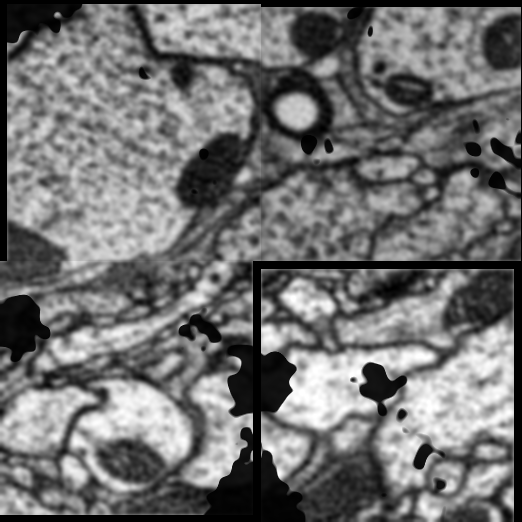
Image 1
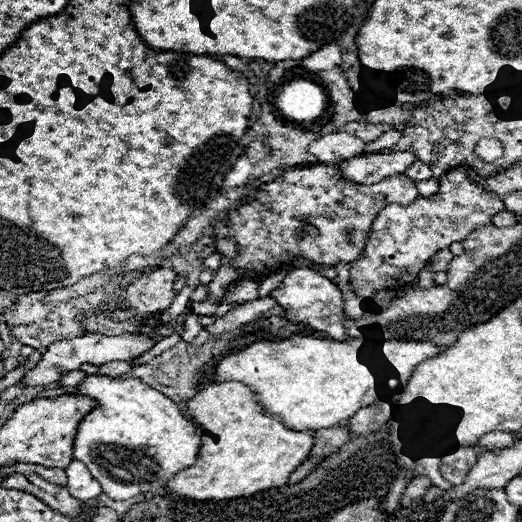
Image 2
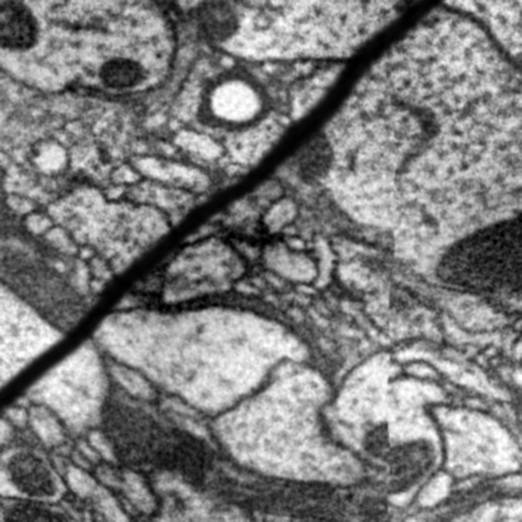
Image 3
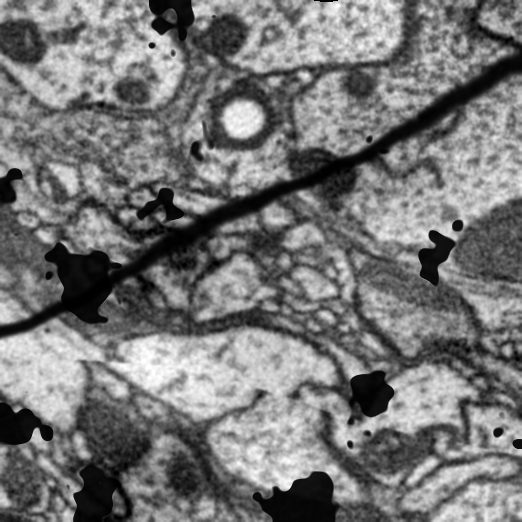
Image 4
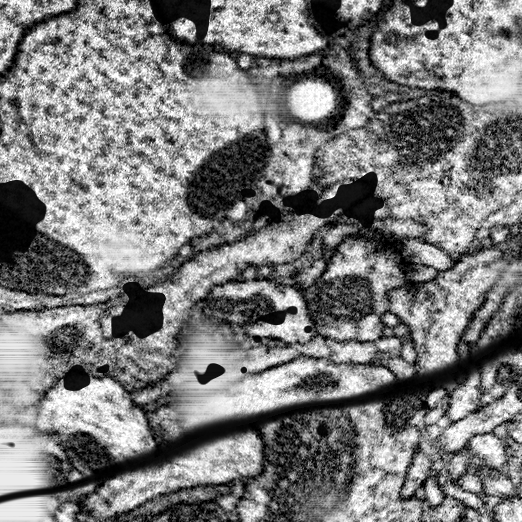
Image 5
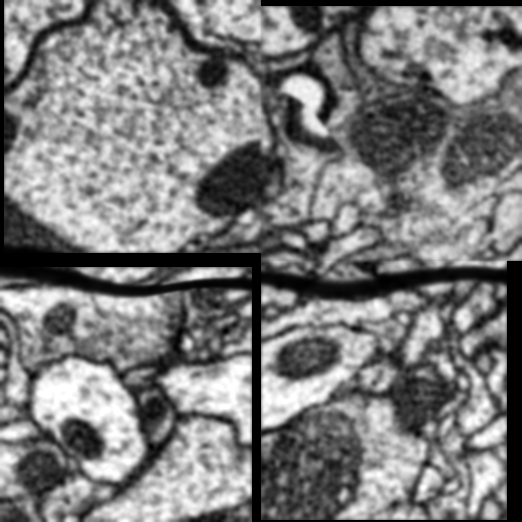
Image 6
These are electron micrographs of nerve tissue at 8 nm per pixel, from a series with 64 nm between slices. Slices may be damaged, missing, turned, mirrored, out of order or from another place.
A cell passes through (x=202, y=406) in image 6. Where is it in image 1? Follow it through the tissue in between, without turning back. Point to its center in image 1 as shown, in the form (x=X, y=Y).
(x=312, y=389)

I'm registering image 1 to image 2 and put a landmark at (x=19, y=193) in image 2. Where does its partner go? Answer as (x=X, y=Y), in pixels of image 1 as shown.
(x=26, y=196)

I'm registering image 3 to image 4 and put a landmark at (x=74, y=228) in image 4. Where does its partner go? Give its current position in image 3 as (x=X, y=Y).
(x=68, y=214)

